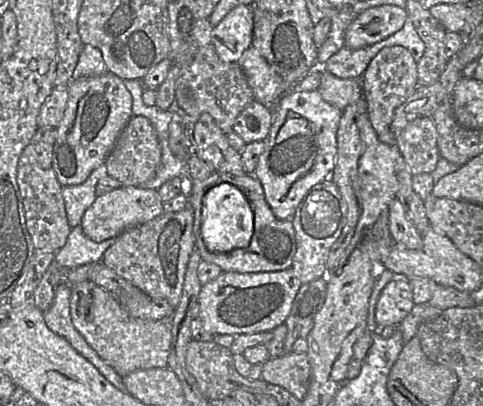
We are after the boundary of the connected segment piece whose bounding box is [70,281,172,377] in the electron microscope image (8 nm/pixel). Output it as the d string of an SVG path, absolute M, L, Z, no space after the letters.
M85 281L71 286L70 314L74 327L97 352L100 358L114 368L119 376L124 377L140 369L168 367L168 357L172 340L170 317L165 317L158 321L134 318L121 306L118 299L93 282Z

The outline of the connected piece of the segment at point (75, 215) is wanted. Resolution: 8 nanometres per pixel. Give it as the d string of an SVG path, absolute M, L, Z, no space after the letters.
M101 165L93 170L85 182L79 185L63 187L62 196L65 202L67 220L71 228L80 226L85 211L97 197L97 183L106 176L108 176L107 167Z

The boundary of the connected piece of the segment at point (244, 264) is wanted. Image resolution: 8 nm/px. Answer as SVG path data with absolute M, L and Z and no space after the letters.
M220 174L220 180L240 188L247 196L254 212L254 233L246 248L211 252L206 248L199 231L196 247L203 261L218 265L224 272L259 273L290 269L297 251L296 232L291 220L279 220L275 217L265 199L263 186L254 175Z

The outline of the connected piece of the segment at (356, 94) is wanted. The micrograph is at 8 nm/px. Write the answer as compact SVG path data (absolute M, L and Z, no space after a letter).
M322 71L317 90L323 100L340 111L363 98L360 78L342 79L328 71Z

